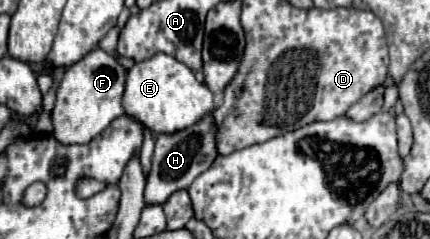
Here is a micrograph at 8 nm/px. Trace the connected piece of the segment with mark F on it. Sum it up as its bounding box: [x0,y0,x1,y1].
[51,48,125,144]

